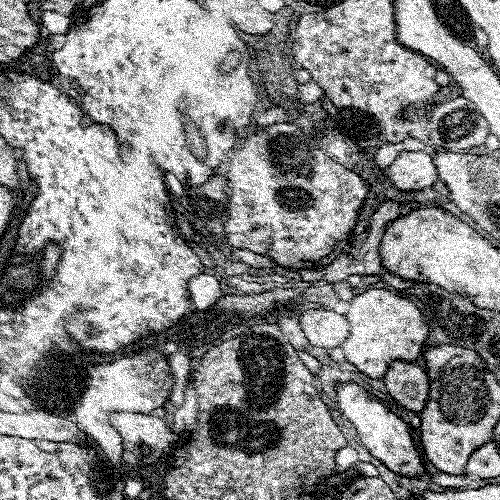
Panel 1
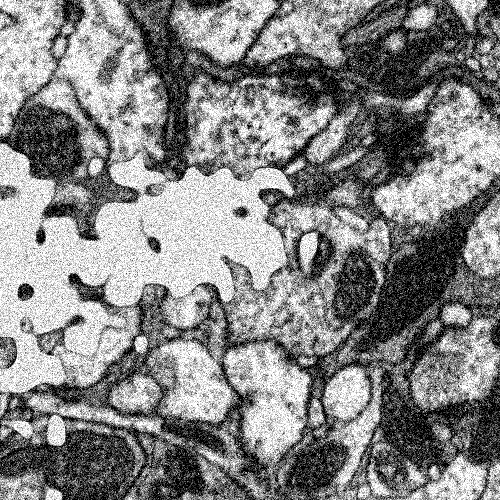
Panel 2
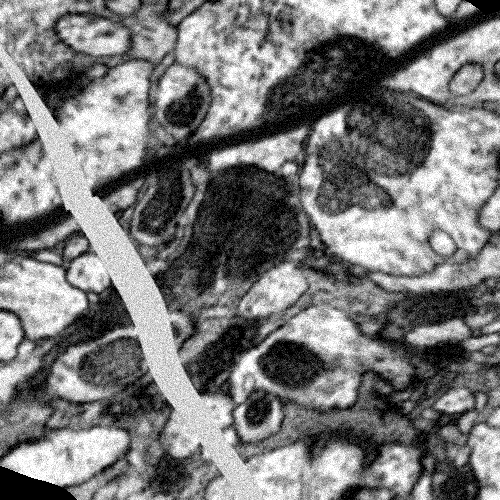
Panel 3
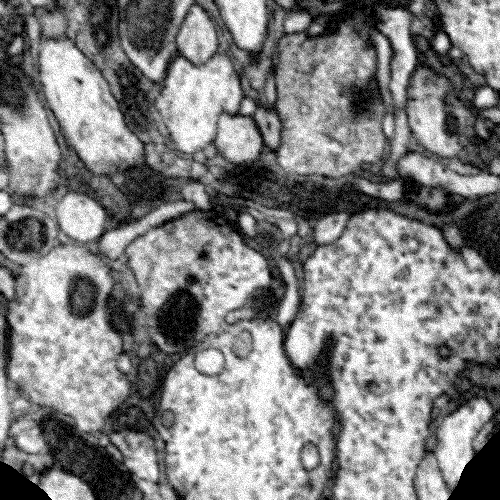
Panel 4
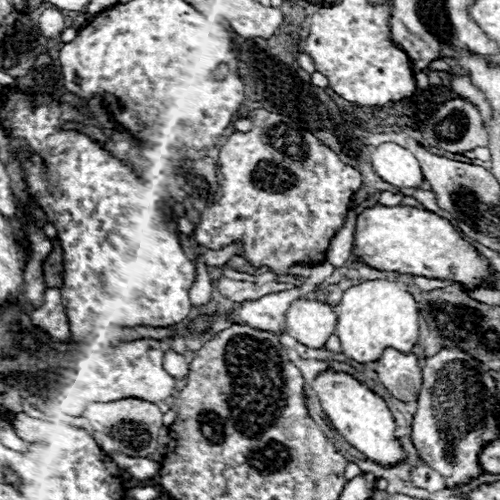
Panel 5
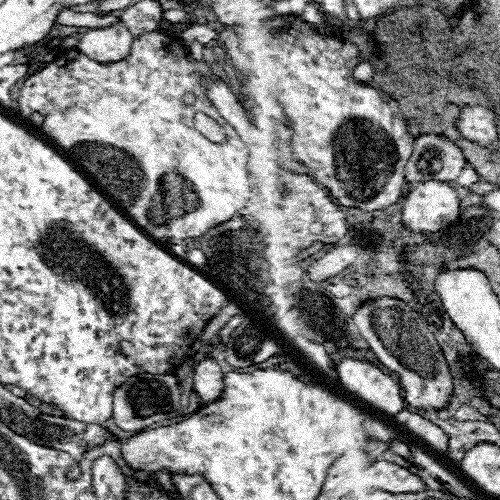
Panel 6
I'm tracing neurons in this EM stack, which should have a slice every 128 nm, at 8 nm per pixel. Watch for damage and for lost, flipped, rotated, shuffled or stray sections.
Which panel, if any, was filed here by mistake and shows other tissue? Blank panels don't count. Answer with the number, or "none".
none

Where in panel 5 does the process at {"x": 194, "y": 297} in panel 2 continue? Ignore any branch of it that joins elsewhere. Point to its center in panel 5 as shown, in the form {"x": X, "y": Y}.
{"x": 313, "y": 323}

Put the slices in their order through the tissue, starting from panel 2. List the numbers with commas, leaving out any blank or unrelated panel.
2, 5, 1, 4, 6, 3

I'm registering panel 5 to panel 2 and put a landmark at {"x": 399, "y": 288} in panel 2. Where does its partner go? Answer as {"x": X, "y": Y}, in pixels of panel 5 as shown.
{"x": 293, "y": 101}

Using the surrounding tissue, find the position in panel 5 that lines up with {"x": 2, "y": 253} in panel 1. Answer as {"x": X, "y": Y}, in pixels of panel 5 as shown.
{"x": 2, "y": 257}

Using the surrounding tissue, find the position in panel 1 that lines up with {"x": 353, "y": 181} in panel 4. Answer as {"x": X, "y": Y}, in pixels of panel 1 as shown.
{"x": 208, "y": 352}

